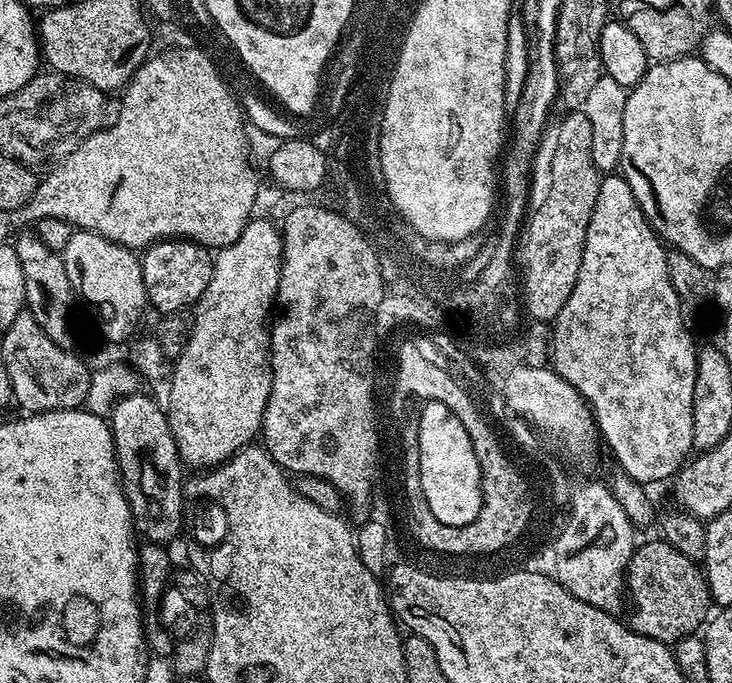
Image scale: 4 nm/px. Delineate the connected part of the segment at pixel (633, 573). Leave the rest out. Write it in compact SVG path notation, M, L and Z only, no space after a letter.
M662 538L655 539L635 547L626 569L625 585L628 602L632 604L628 625L632 631L643 636L652 637L656 641L667 644L675 644L682 637L691 636L703 627L711 613L711 592L707 576L697 561L686 558L681 551L674 549L674 546L670 546Z

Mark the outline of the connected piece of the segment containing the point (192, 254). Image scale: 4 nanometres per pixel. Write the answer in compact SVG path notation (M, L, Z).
M173 238L170 240L158 240L156 243L148 245L147 248L143 249L140 256L140 269L142 270L149 305L153 309L156 307L160 314L180 314L185 311L183 308L191 309L202 298L206 286L210 286L213 267L213 253L194 240Z

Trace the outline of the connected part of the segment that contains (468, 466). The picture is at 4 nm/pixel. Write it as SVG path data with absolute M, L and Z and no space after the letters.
M437 400L427 401L418 415L422 494L434 517L446 526L464 526L478 517L483 502L478 458L462 422Z

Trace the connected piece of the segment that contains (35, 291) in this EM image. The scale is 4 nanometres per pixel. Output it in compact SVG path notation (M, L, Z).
M28 230L18 236L15 237L14 247L18 254L18 262L22 262L22 274L26 278L27 307L46 330L46 334L50 334L53 342L65 346L71 345L72 307L78 304L78 297L66 274L63 255L50 250L50 246L46 246L46 242L42 242L42 238L38 238L35 231Z

